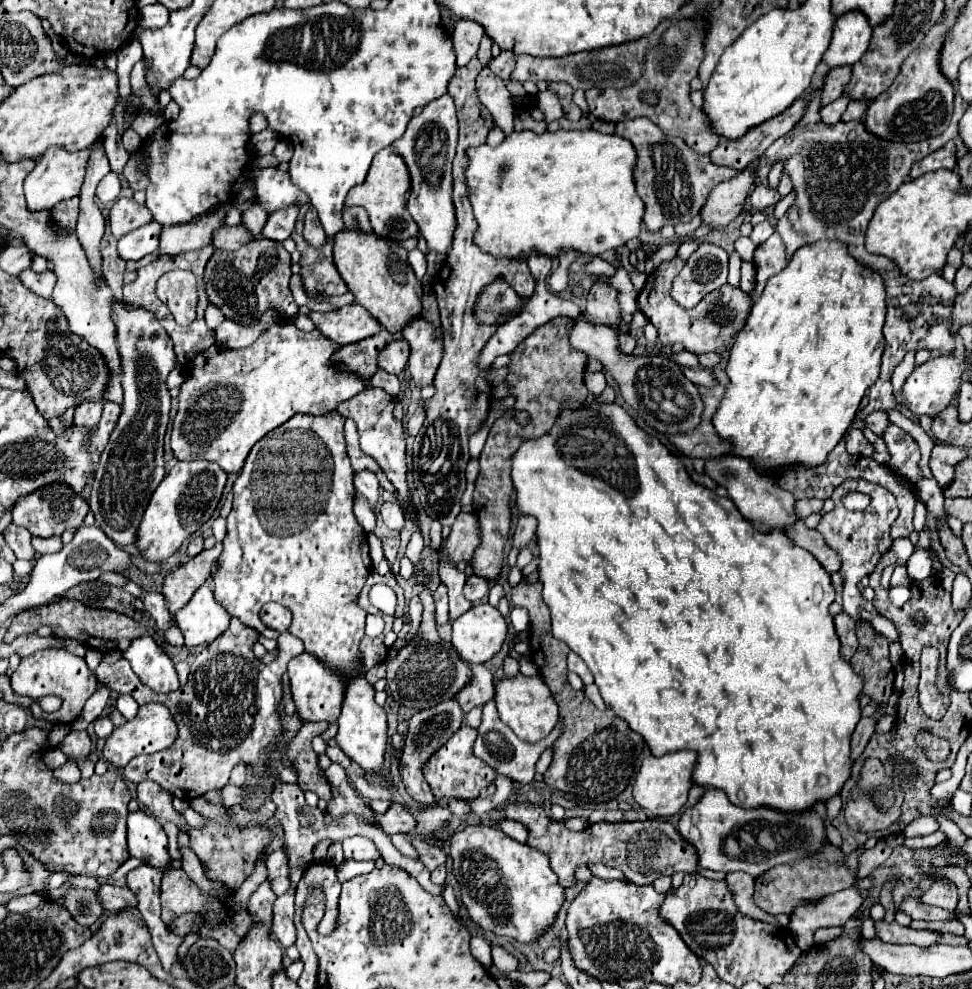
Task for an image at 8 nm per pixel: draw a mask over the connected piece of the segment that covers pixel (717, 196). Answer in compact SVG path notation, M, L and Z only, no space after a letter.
M757 161L747 169L743 169L737 177L723 181L711 191L705 207L701 209L703 223L715 225L715 229L719 231L727 227L741 213L745 199L749 197L751 187L755 183L755 167L757 167Z

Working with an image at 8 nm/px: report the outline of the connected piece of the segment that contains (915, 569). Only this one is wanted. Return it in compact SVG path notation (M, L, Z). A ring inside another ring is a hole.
M931 548L913 551L913 555L909 557L909 565L907 565L909 577L911 577L913 581L929 579L929 576L932 574L931 570L933 559L936 558L935 556L937 556L937 553Z

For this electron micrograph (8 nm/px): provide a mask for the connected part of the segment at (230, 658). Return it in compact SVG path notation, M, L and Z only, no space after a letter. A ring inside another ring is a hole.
M233 617L229 629L195 657L191 663L189 683L171 693L157 693L143 685L131 671L127 659L99 663L95 675L105 687L117 693L133 695L139 705L167 705L179 727L179 737L169 749L153 755L137 755L129 761L123 769L129 781L139 785L145 779L153 779L177 799L195 799L207 791L225 787L237 761L253 765L255 775L273 777L273 771L265 769L263 763L267 757L267 745L271 741L279 741L281 735L277 709L283 697L281 673L285 667L279 661L263 665L251 649L257 639L259 633L255 629Z

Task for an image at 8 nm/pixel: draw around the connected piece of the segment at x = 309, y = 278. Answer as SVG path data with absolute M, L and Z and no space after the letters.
M293 233L291 237L301 253L301 283L307 297L315 299L321 295L331 297L347 293L347 287L341 283L341 275L333 265L333 237L327 237L321 249L313 249L299 233Z

